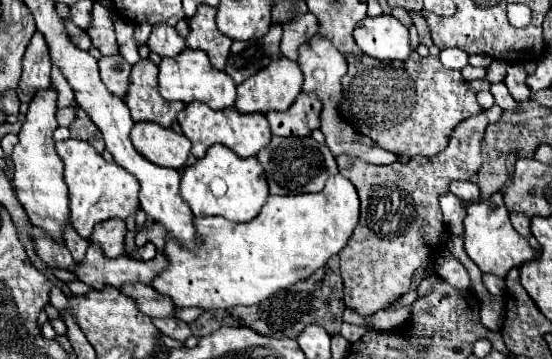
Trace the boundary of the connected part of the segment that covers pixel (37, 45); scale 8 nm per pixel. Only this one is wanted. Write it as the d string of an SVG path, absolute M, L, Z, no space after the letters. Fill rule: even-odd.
M36 31L30 45L26 47L24 61L22 61L22 77L16 89L22 103L30 103L40 89L50 87L50 67L52 61L50 61L46 39L44 35L40 35L40 31Z

